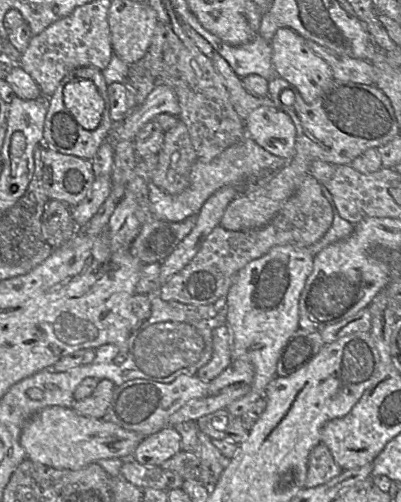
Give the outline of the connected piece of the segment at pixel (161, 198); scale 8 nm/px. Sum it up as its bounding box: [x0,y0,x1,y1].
[147,138,287,222]

